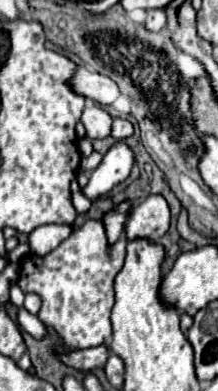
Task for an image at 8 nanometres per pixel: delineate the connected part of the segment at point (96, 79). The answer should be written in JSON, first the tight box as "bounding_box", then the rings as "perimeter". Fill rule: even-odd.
{"bounding_box":[71,65,121,105],"perimeter":[[[81,65],[71,83],[73,83],[75,93],[85,95],[87,99],[97,101],[99,105],[111,105],[121,95],[121,91],[113,79],[109,79],[101,73],[89,73]]]}

